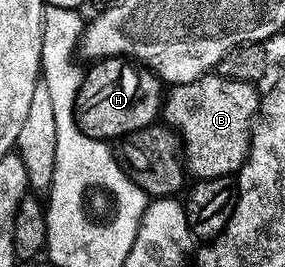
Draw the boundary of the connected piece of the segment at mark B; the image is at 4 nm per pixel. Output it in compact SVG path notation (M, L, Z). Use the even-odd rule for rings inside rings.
M206 74L186 84L174 84L163 96L163 120L181 140L185 166L190 177L197 180L232 177L240 172L249 158L249 139L253 137L255 121L259 116L262 97L256 87L247 82Z

